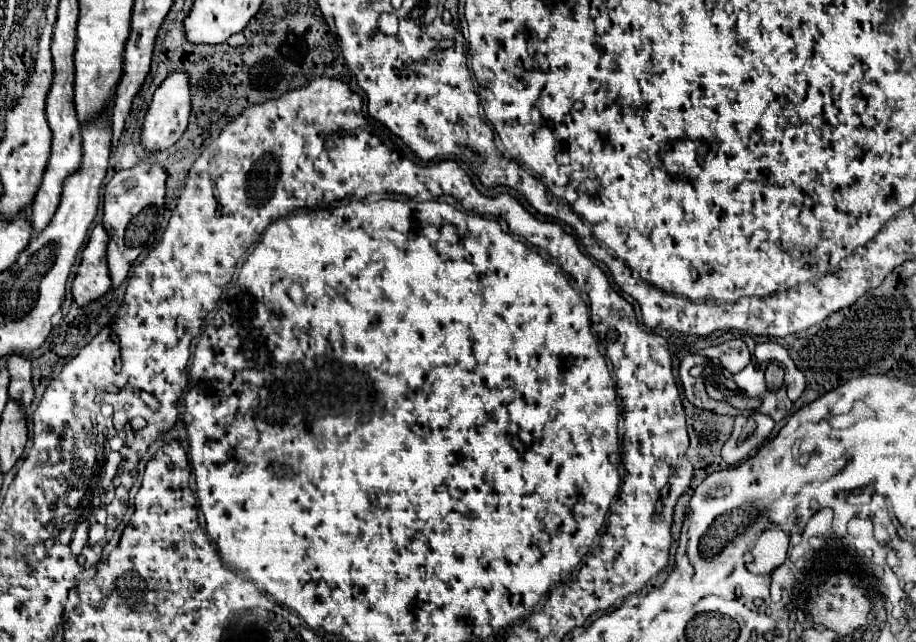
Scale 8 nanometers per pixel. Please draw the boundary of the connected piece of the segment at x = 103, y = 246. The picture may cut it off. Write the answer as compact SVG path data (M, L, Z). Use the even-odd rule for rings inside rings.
M101 224L95 226L87 242L87 248L83 250L83 260L71 288L73 298L79 306L85 306L101 298L107 290L111 290L111 274L107 266L107 244L109 244L109 236L105 228Z

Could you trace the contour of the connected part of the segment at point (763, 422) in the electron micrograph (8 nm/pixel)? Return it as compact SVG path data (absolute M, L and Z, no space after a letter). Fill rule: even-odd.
M761 412L737 416L733 434L723 446L723 454L721 454L723 462L729 466L735 466L741 460L745 460L771 434L773 426L775 426L773 418Z

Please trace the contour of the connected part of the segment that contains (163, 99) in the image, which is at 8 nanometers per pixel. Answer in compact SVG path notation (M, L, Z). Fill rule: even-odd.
M171 72L161 86L157 88L157 92L153 94L153 102L147 110L145 122L143 122L143 134L141 134L141 144L147 150L165 150L169 146L173 146L181 134L187 128L191 116L191 92L189 92L189 76L187 72Z

